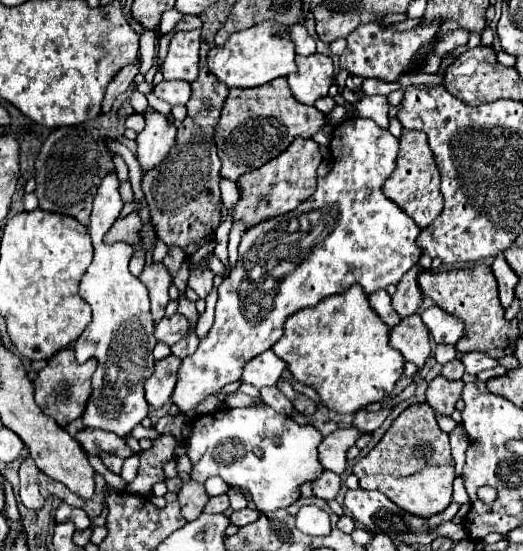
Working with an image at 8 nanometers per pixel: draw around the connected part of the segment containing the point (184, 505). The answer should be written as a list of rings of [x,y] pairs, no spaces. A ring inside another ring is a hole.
[[[186,481],[178,493],[178,503],[186,521],[194,521],[202,513],[206,501],[208,495],[204,491],[204,485],[196,481]]]

